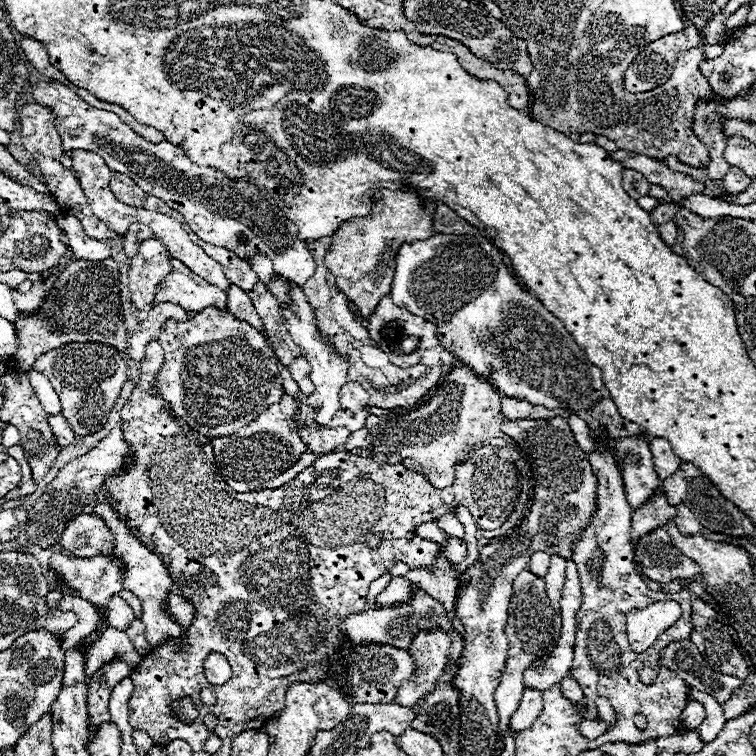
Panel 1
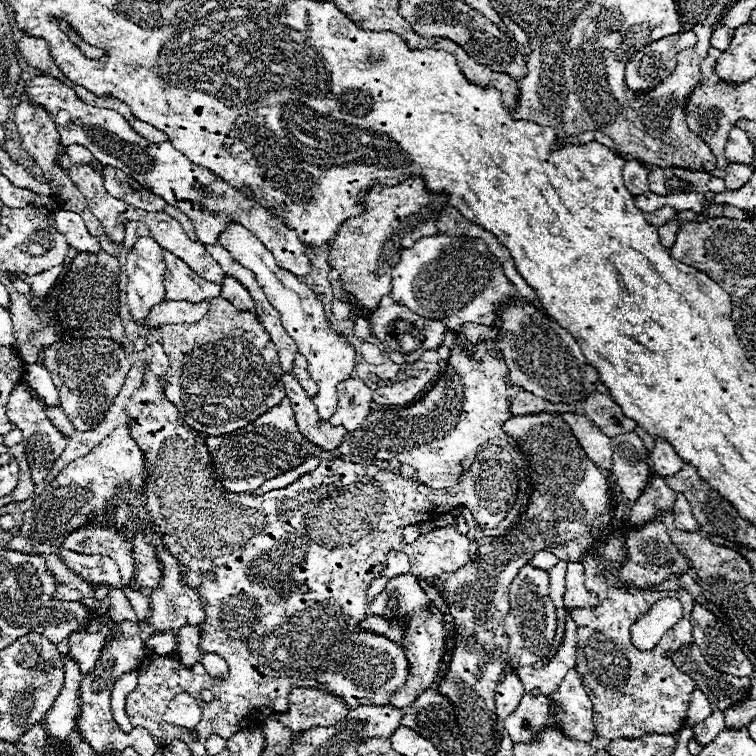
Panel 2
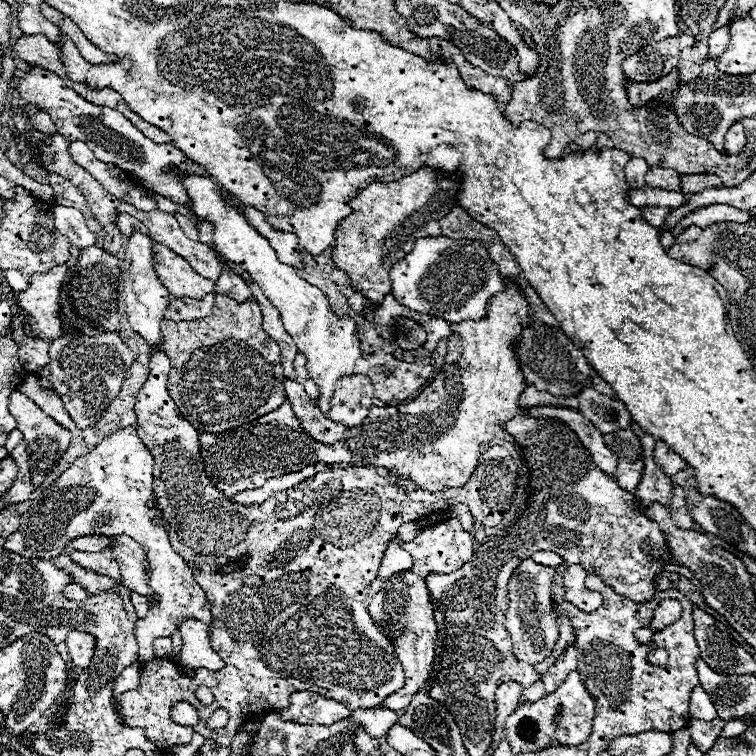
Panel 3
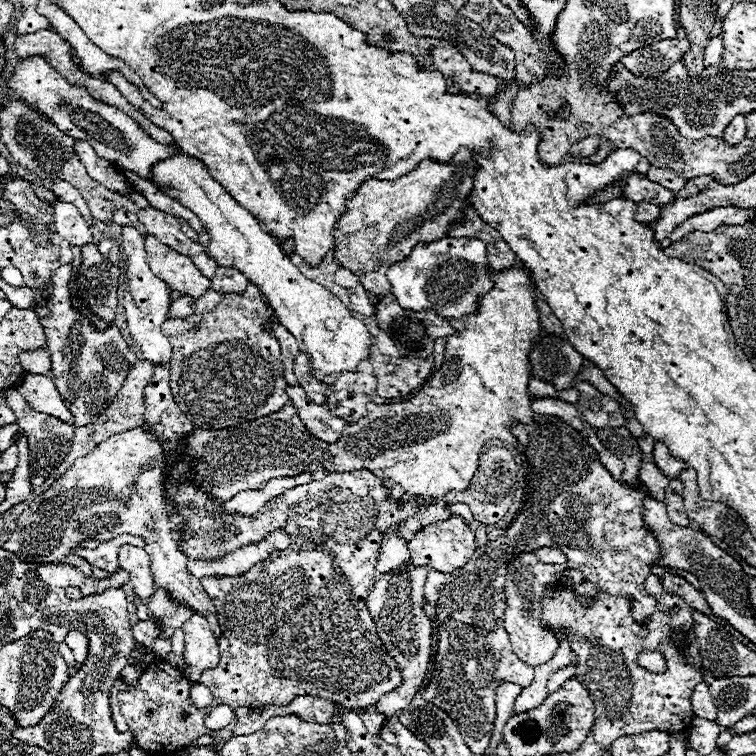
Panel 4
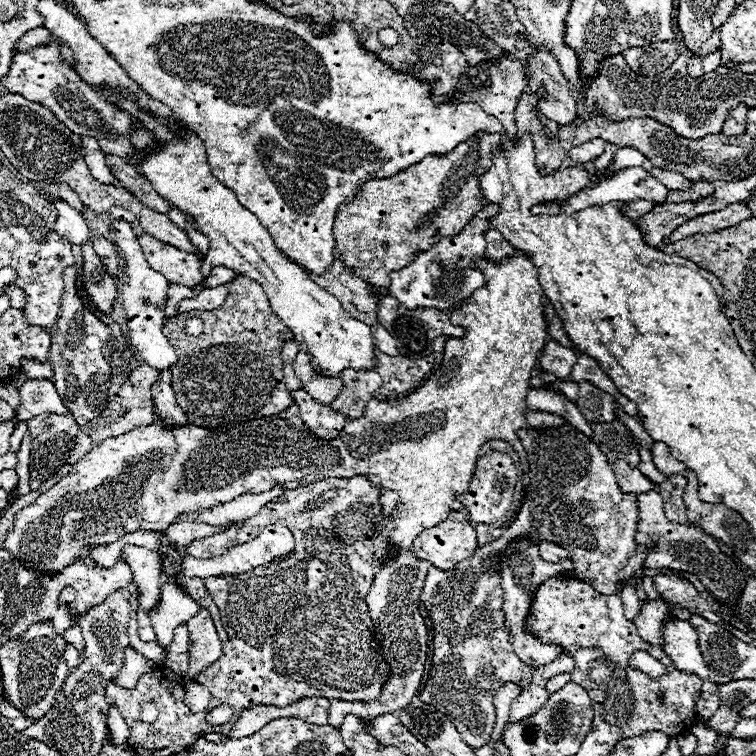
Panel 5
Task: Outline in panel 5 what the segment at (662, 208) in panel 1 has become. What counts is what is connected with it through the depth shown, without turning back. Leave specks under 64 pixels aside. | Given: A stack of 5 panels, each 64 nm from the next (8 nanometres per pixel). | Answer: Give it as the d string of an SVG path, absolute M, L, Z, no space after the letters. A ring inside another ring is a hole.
M634 200L634 202L626 202L622 206L622 214L628 216L628 218L632 218L632 220L636 220L636 218L648 214L652 208L654 208L654 204L648 202L648 200Z

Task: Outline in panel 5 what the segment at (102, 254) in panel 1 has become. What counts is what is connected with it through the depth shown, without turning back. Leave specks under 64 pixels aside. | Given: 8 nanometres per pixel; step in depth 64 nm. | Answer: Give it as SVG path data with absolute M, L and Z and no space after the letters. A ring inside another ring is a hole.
M56 202L56 206L58 206L58 222L56 222L58 234L72 244L84 244L90 238L86 220L68 202Z

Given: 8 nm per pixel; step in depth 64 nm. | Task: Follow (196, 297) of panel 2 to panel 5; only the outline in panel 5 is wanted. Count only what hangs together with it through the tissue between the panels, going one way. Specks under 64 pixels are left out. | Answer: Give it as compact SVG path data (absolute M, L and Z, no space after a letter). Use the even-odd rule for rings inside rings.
M140 234L138 242L140 242L142 252L146 254L146 260L150 262L150 266L154 266L154 270L158 270L160 274L166 274L168 282L196 286L204 280L200 274L200 262L198 262L196 254L182 252L148 234Z

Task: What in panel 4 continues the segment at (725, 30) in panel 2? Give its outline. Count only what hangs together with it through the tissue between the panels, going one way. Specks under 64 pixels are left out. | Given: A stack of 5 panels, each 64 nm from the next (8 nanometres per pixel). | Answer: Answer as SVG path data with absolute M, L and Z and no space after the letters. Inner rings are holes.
M716 36L712 40L708 40L706 52L704 52L704 66L714 66L720 62L720 54L722 54L722 38Z

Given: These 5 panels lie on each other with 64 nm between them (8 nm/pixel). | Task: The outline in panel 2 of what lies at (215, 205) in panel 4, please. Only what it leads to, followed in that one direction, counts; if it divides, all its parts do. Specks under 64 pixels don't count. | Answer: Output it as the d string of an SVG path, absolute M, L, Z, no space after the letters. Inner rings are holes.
M238 222L230 224L218 236L218 244L224 246L234 260L238 260L242 266L250 268L256 274L256 280L264 288L264 294L270 298L272 306L280 312L286 332L294 338L298 350L306 356L310 378L318 384L318 396L314 398L314 402L316 402L318 412L322 414L322 418L330 420L330 416L336 412L336 402L338 402L336 386L338 386L338 382L350 378L350 374L354 370L354 362L356 362L354 346L348 342L348 338L344 334L338 336L334 332L334 328L330 326L330 322L326 318L324 306L318 300L318 296L314 294L314 290L310 290L290 270L280 268L276 264L272 252L250 230L246 230L242 224L238 224Z

